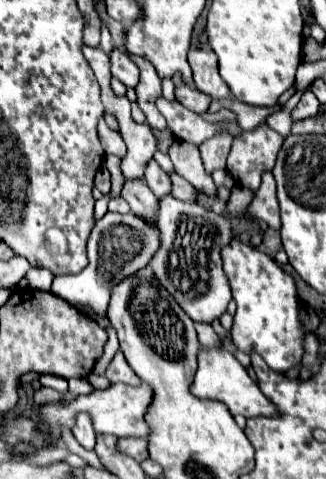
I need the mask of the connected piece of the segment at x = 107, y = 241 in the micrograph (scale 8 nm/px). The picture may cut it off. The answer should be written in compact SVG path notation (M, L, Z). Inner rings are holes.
M106 213L102 219L96 221L90 239L88 239L88 267L84 267L76 275L62 275L54 277L52 293L66 299L70 305L82 303L96 307L96 311L108 309L108 301L112 297L112 287L124 281L128 275L134 275L142 267L150 263L160 247L160 231L154 223L144 223L134 213Z

